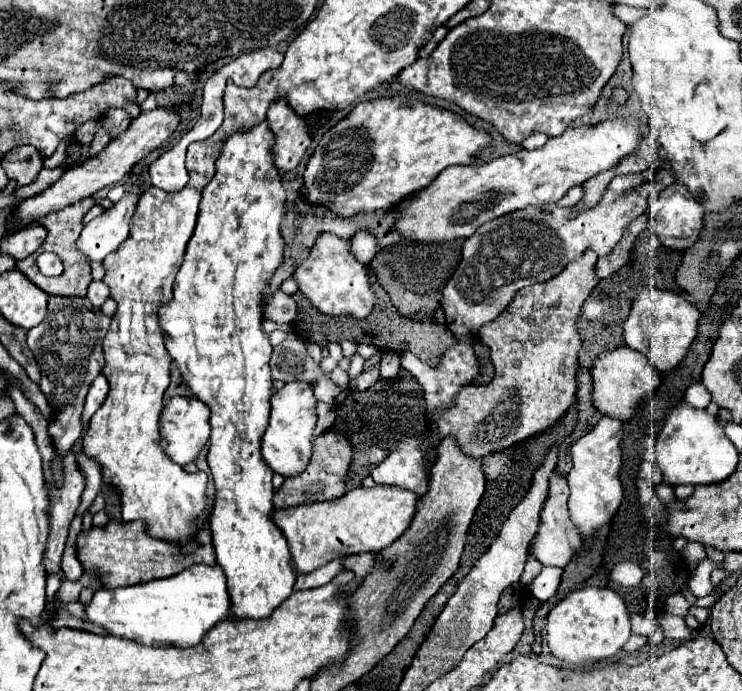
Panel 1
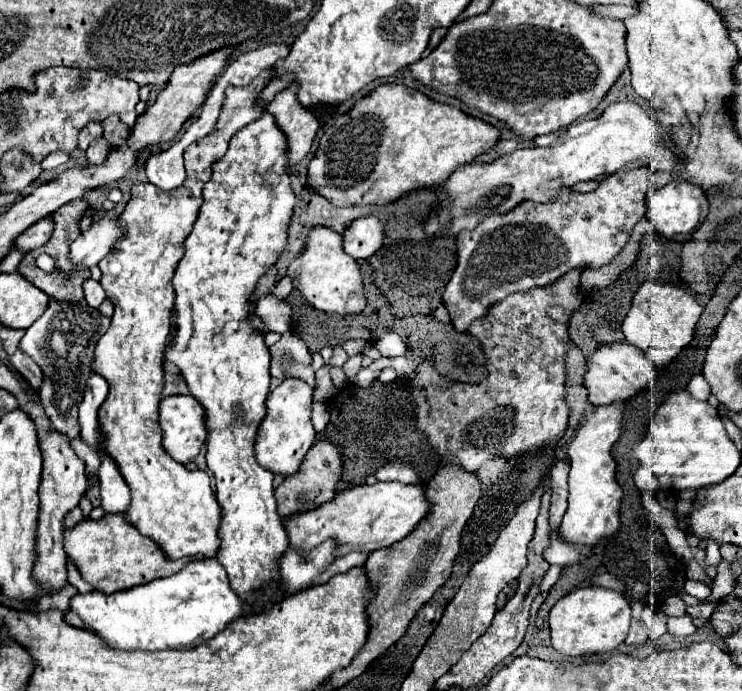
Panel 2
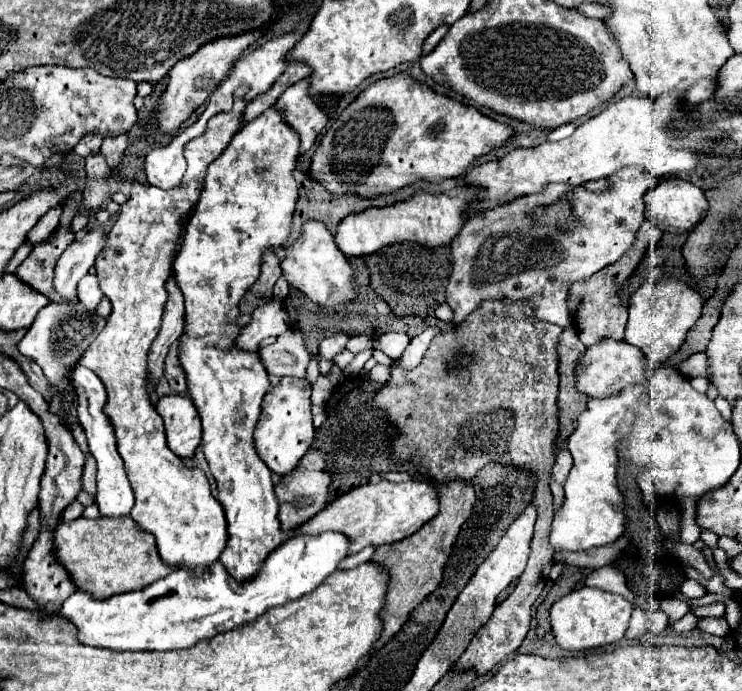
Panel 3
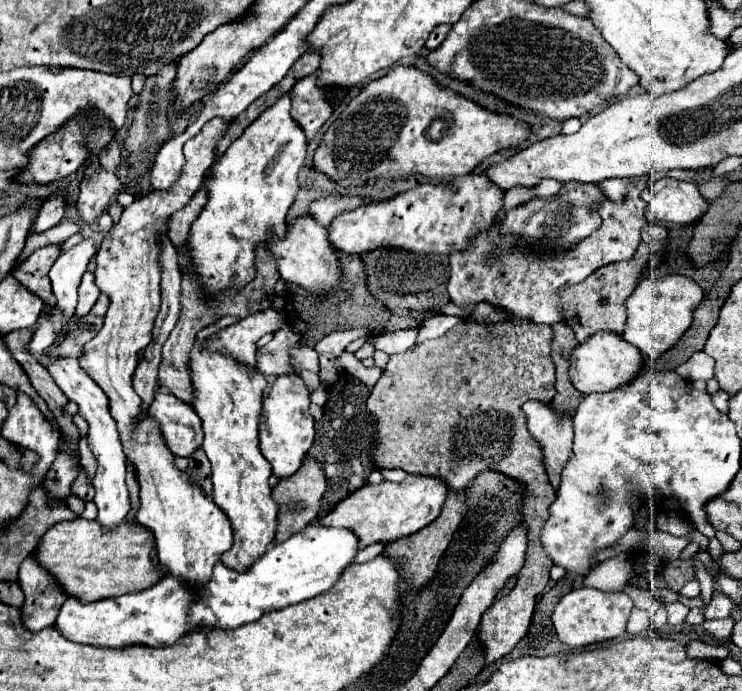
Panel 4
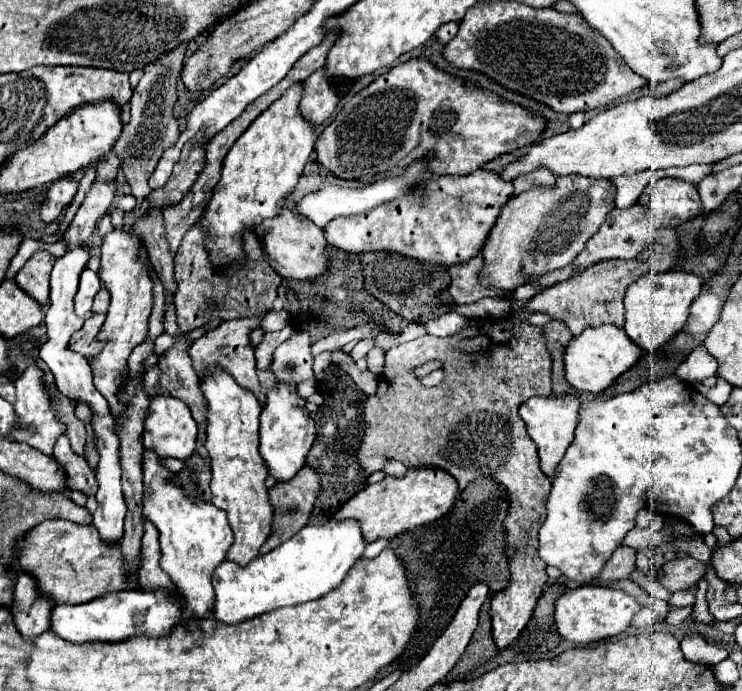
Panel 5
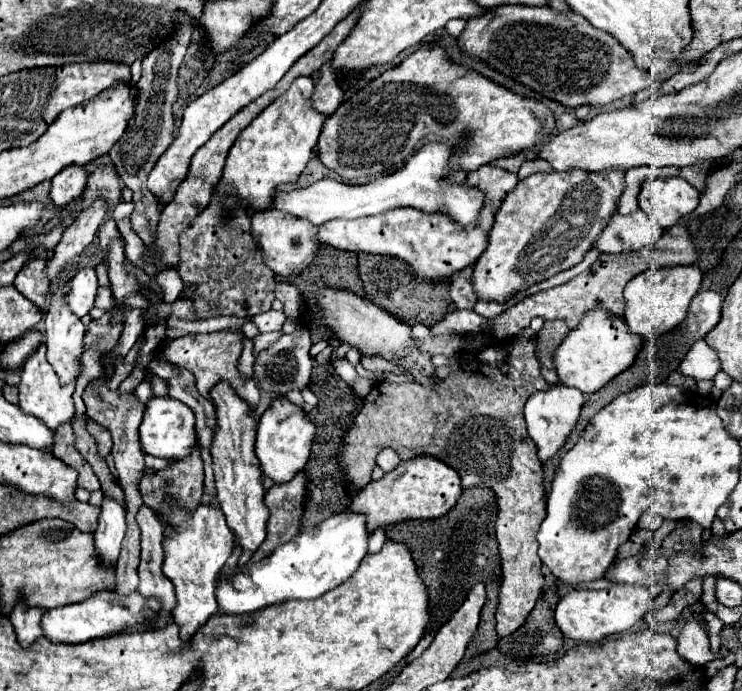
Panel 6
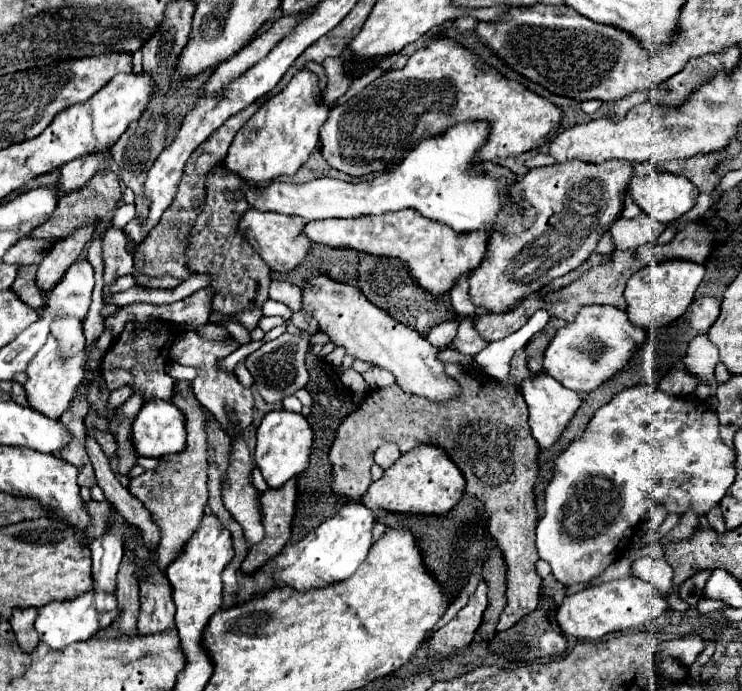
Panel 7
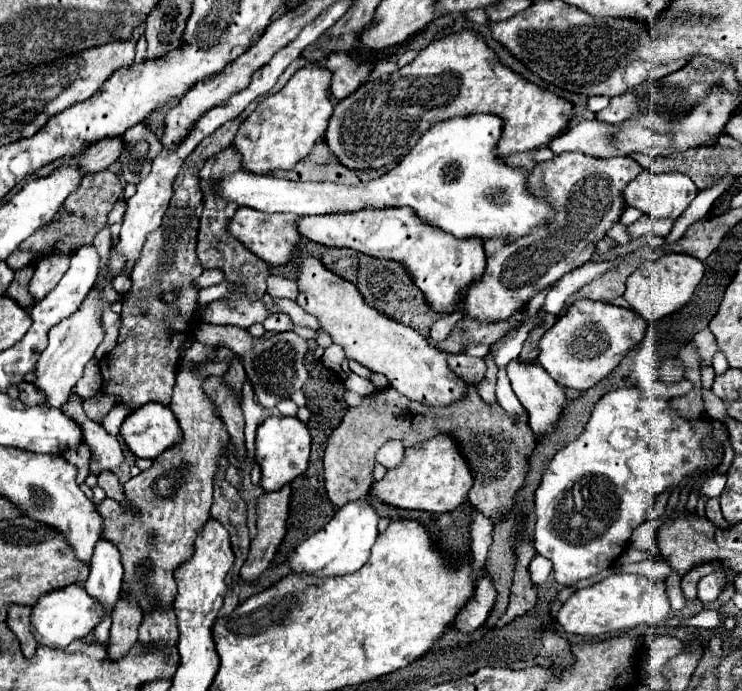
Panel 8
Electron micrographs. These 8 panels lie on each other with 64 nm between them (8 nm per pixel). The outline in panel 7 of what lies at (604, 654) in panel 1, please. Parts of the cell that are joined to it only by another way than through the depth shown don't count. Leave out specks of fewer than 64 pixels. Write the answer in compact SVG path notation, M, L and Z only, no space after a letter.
M624 578L566 596L556 612L556 620L566 636L574 636L578 640L598 640L610 632L642 626L654 618L664 616L666 610L668 604L652 584L644 582L642 578Z

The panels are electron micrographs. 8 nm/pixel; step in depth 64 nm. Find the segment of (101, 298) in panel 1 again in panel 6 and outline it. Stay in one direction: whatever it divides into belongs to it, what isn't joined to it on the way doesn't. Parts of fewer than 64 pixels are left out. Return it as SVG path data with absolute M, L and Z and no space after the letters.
M90 266L74 272L72 282L70 282L70 294L66 296L66 302L70 304L72 312L78 318L86 316L90 308L94 306L96 290L98 290L98 280L96 280L96 272Z

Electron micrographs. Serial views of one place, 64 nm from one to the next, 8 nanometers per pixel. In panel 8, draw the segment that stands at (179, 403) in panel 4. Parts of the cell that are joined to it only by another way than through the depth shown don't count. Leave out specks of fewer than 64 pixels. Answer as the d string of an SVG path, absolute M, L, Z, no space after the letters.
M144 404L144 408L136 408L124 420L120 434L138 458L152 460L182 440L178 420L170 406L164 404Z

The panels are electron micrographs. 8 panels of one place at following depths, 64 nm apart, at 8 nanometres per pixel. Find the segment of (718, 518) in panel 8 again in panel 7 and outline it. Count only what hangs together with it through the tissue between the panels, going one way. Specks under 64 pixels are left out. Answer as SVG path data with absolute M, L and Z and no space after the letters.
M718 506L708 514L708 524L710 524L712 530L718 530L718 532L724 532L726 530L726 524L722 520L722 514L720 514L720 508Z

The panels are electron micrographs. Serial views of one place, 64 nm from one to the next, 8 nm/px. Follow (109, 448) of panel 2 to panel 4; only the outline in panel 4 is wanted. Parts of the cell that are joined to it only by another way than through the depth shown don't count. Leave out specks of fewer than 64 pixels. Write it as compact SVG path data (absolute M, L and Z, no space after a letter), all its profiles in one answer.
M208 120L200 134L184 144L186 166L178 182L168 190L150 190L148 196L136 196L136 200L124 208L120 222L102 238L94 276L100 292L110 298L110 308L102 330L80 354L82 368L88 370L110 400L110 414L118 424L126 462L134 468L140 486L136 520L152 530L160 564L166 566L172 576L180 576L188 584L208 582L214 564L220 562L222 552L232 546L232 528L228 516L204 494L200 480L176 468L176 458L164 444L156 418L142 412L142 400L132 386L132 378L144 348L152 340L154 318L160 310L160 248L168 230L168 218L172 212L184 208L202 188L204 174L212 166L218 142L228 126L228 120Z

